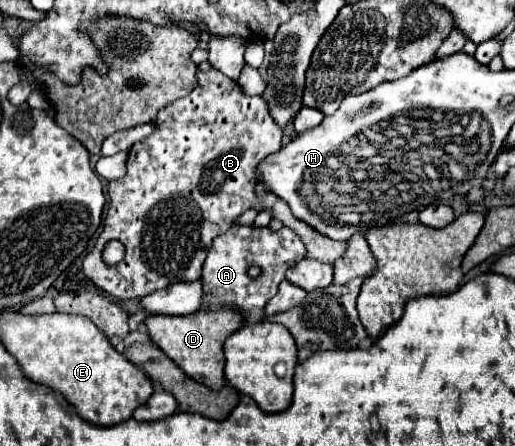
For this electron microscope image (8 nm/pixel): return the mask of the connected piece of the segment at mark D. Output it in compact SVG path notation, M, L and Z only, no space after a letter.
M232 308L198 310L188 316L148 316L148 334L192 380L214 390L224 388L224 342L230 334L244 326L244 316Z

